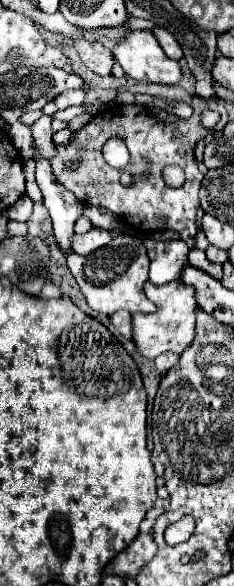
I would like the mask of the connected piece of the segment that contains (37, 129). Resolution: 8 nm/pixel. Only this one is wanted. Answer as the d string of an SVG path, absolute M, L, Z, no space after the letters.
M43 115L39 121L35 121L35 123L31 125L31 135L33 135L31 147L33 147L35 159L43 156L51 160L56 154L55 144L52 139L52 121L53 117Z

